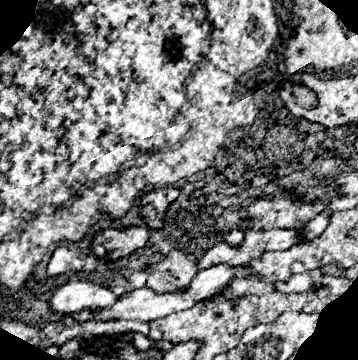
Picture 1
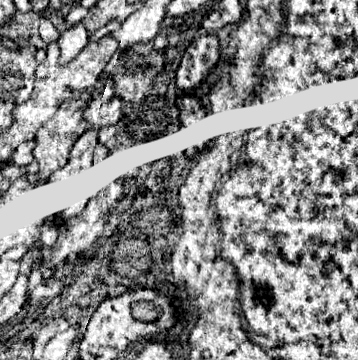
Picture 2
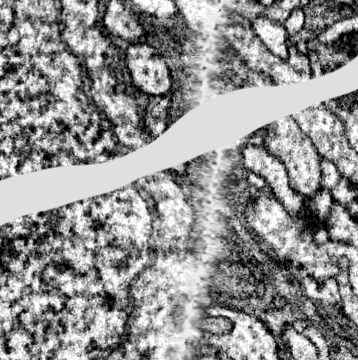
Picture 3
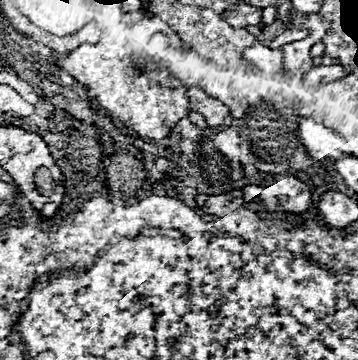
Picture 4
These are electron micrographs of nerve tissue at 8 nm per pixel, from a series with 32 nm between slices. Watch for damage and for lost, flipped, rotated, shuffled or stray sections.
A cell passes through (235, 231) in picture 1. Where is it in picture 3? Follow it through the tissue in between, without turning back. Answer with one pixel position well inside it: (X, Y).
(256, 182)

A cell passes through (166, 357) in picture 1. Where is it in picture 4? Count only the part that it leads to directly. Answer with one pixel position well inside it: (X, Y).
(270, 61)

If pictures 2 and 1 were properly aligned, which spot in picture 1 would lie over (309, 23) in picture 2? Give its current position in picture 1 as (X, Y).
(5, 201)

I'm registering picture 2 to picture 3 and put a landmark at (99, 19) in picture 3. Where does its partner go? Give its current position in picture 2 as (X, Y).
(248, 10)

